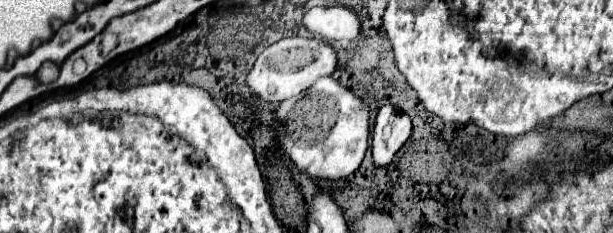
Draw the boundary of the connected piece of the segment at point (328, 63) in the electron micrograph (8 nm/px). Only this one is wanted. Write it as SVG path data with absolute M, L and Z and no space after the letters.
M289 37L269 45L255 61L253 69L247 75L247 87L263 101L285 101L293 95L299 95L309 85L317 81L317 77L331 75L335 71L337 57L331 45L315 39L303 37Z

